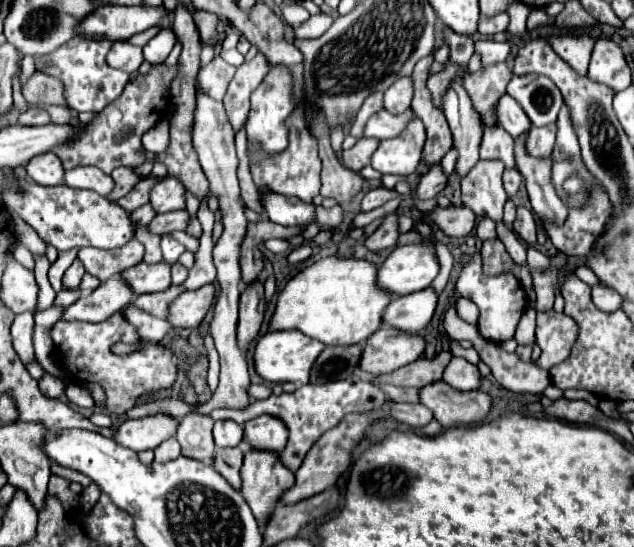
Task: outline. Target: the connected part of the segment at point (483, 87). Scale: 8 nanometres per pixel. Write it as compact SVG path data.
M496 63L492 67L486 67L478 73L466 73L464 87L468 89L468 95L472 99L474 109L482 117L482 125L490 127L496 123L494 107L498 99L506 93L506 85L510 81L512 73L506 63Z

